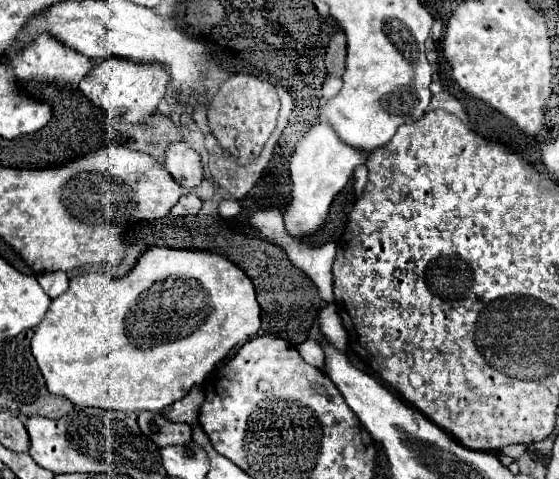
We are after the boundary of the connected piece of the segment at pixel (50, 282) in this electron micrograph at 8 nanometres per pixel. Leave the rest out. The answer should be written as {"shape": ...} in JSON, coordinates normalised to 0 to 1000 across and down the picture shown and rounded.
{"shape":[[[82,568],[82,572],[68,572],[68,589],[72,597],[89,614],[89,622],[100,622],[111,614],[114,601],[122,601],[122,576],[118,568]]]}

